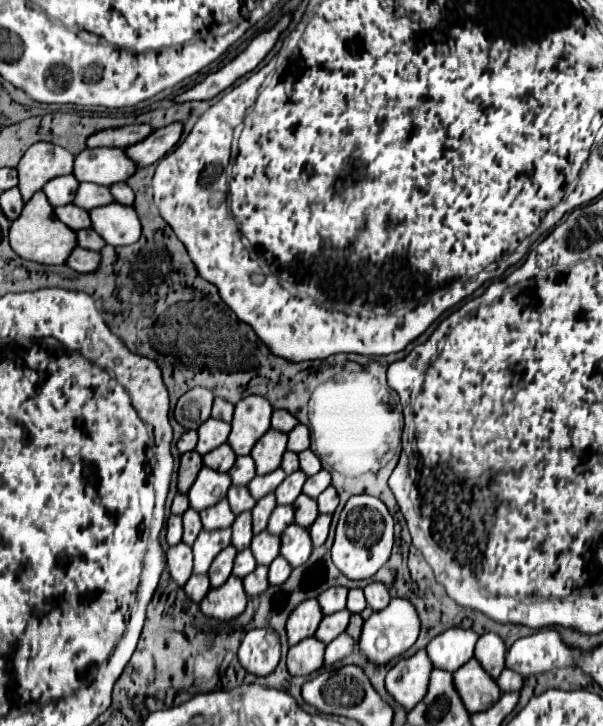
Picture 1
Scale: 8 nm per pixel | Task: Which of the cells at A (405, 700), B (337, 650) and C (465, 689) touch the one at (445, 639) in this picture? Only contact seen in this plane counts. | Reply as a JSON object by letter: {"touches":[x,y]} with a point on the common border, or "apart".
{"A":{"touches":[429,657]},"B":"apart","C":{"touches":[463,664]}}

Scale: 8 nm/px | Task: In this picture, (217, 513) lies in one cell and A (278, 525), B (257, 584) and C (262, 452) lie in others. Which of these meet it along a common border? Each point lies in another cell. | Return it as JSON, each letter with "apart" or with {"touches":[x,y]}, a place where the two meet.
{"A":"apart","B":"apart","C":"apart"}

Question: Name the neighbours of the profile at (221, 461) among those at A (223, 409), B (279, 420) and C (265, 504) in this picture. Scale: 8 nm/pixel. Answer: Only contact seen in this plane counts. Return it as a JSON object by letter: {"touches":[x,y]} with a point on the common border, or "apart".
{"A":"apart","B":"apart","C":"apart"}

